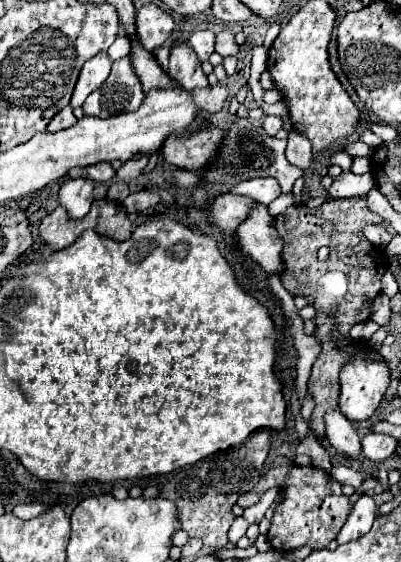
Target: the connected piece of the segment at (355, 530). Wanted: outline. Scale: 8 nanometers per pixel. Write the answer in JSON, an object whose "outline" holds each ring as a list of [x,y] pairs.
{"outline":[[[363,494],[351,508],[349,516],[347,516],[347,522],[345,526],[341,528],[339,536],[337,536],[337,542],[339,544],[347,544],[351,540],[357,540],[361,538],[363,534],[367,534],[373,526],[373,520],[375,520],[375,514],[377,514],[377,506],[373,502],[371,496]]]}

